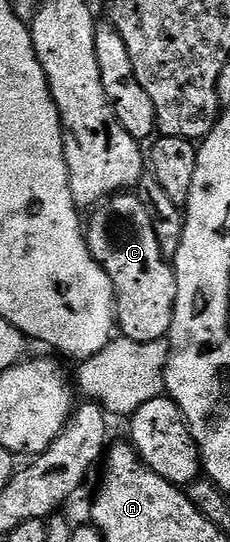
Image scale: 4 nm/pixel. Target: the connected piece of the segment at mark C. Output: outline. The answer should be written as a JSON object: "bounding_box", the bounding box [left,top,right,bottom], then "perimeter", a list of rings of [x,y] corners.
{"bounding_box":[83,191,177,344],"perimeter":[[[126,191],[101,202],[92,210],[93,218],[88,218],[83,232],[91,255],[101,265],[101,270],[109,276],[113,285],[115,302],[115,325],[121,328],[120,336],[127,340],[147,344],[160,341],[168,334],[169,324],[173,322],[173,294],[177,292],[177,283],[173,275],[173,266],[167,255],[155,239],[155,227],[151,227],[151,215],[147,215],[143,203],[139,203],[136,192]]]}

